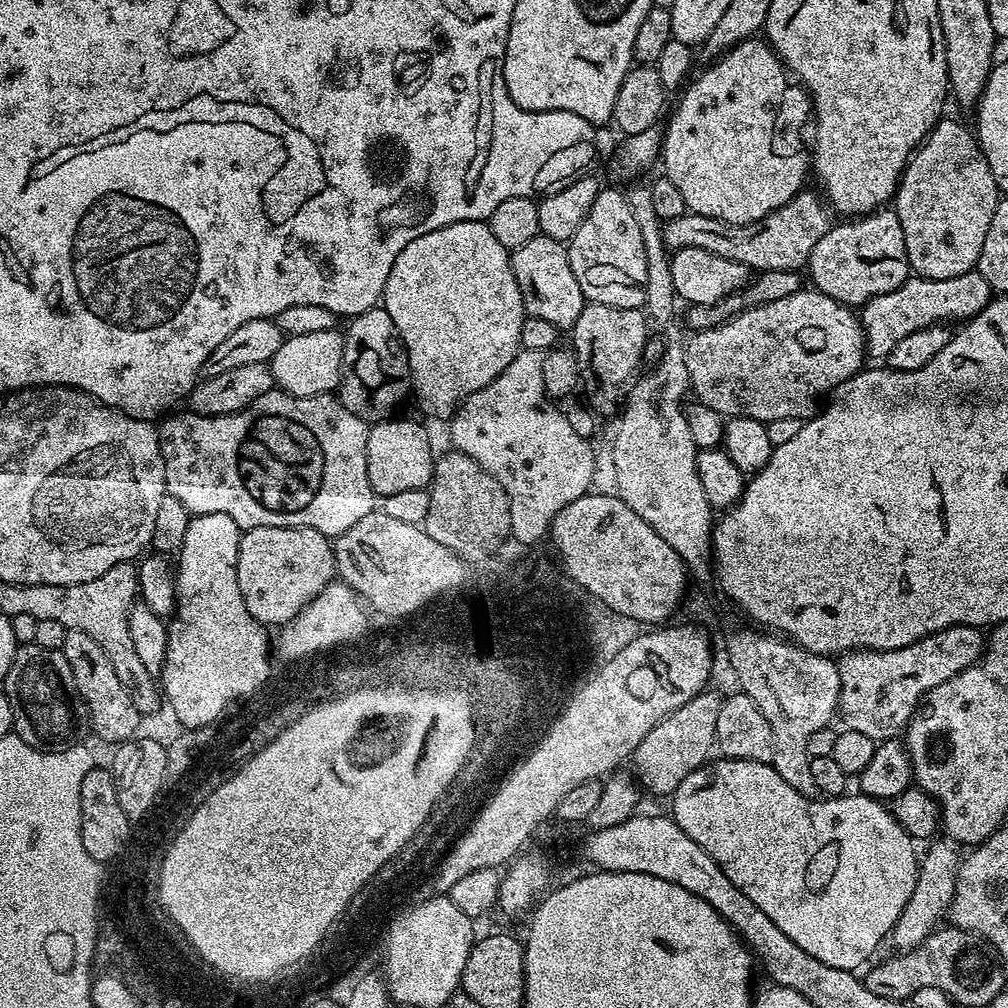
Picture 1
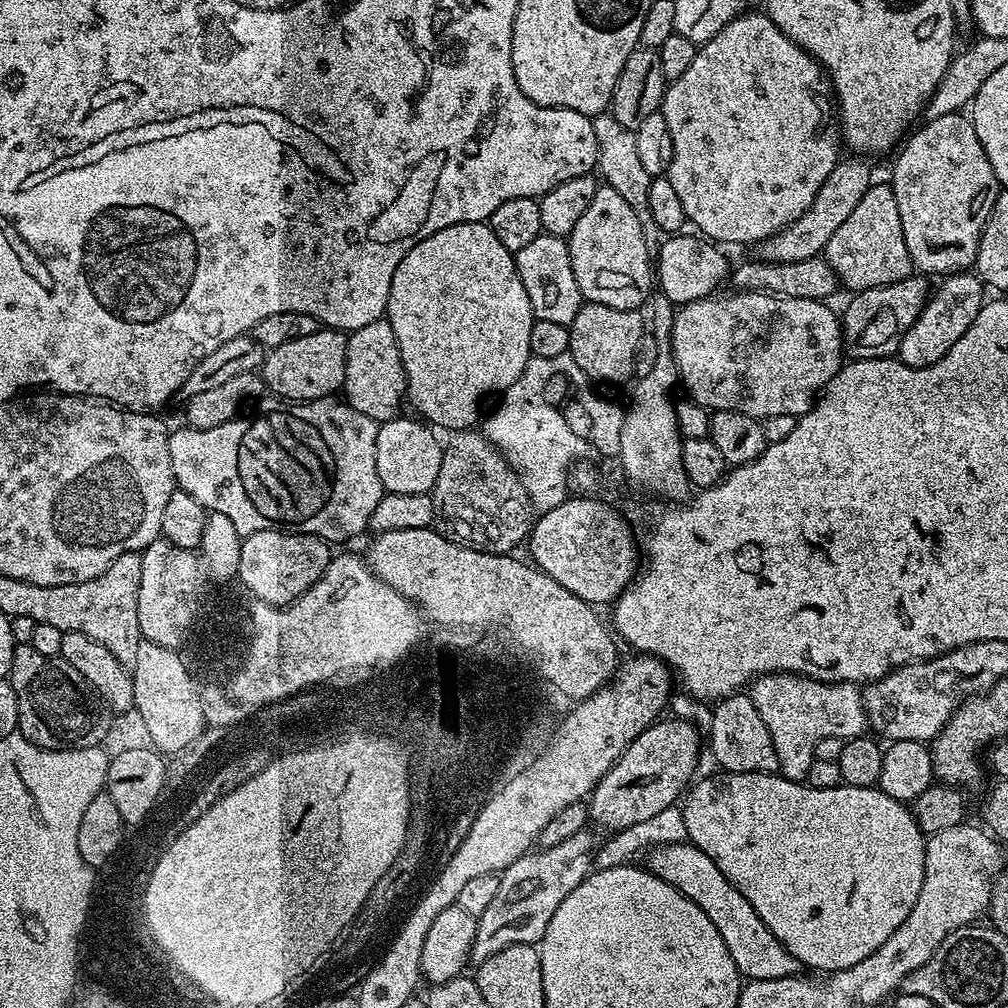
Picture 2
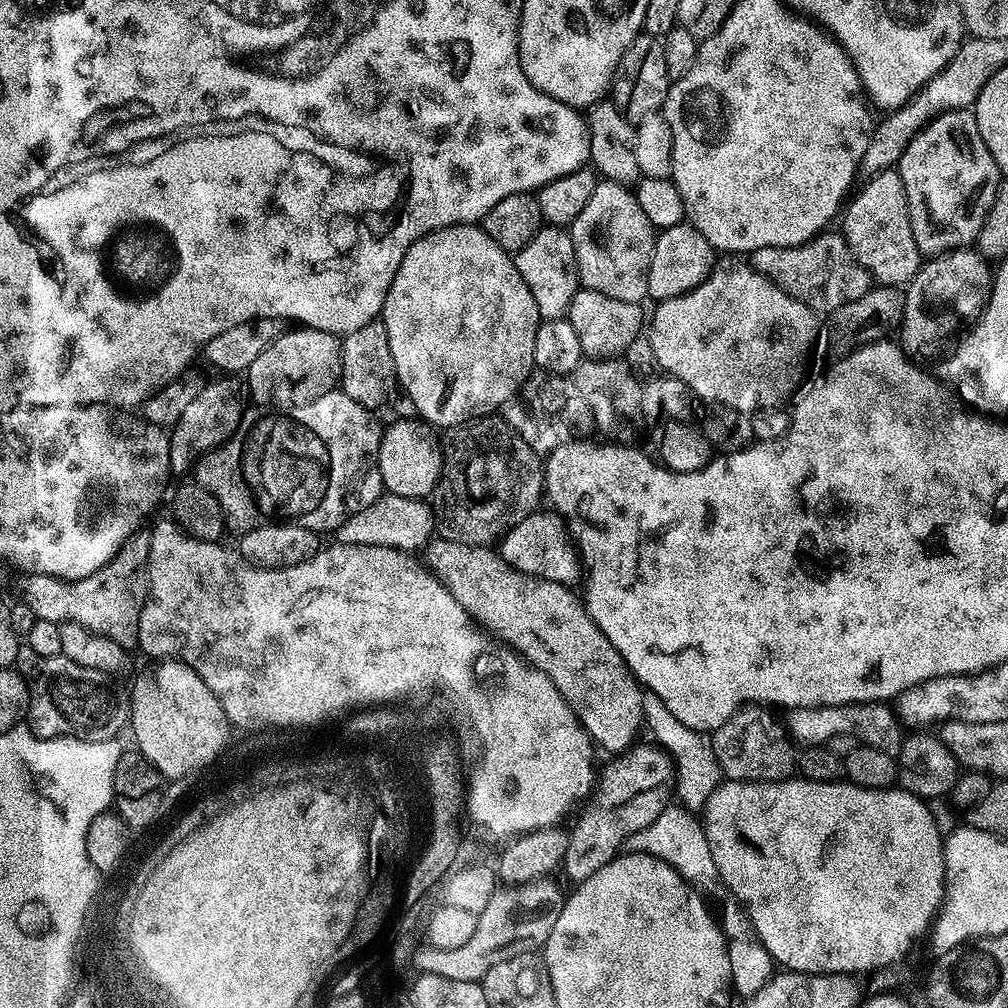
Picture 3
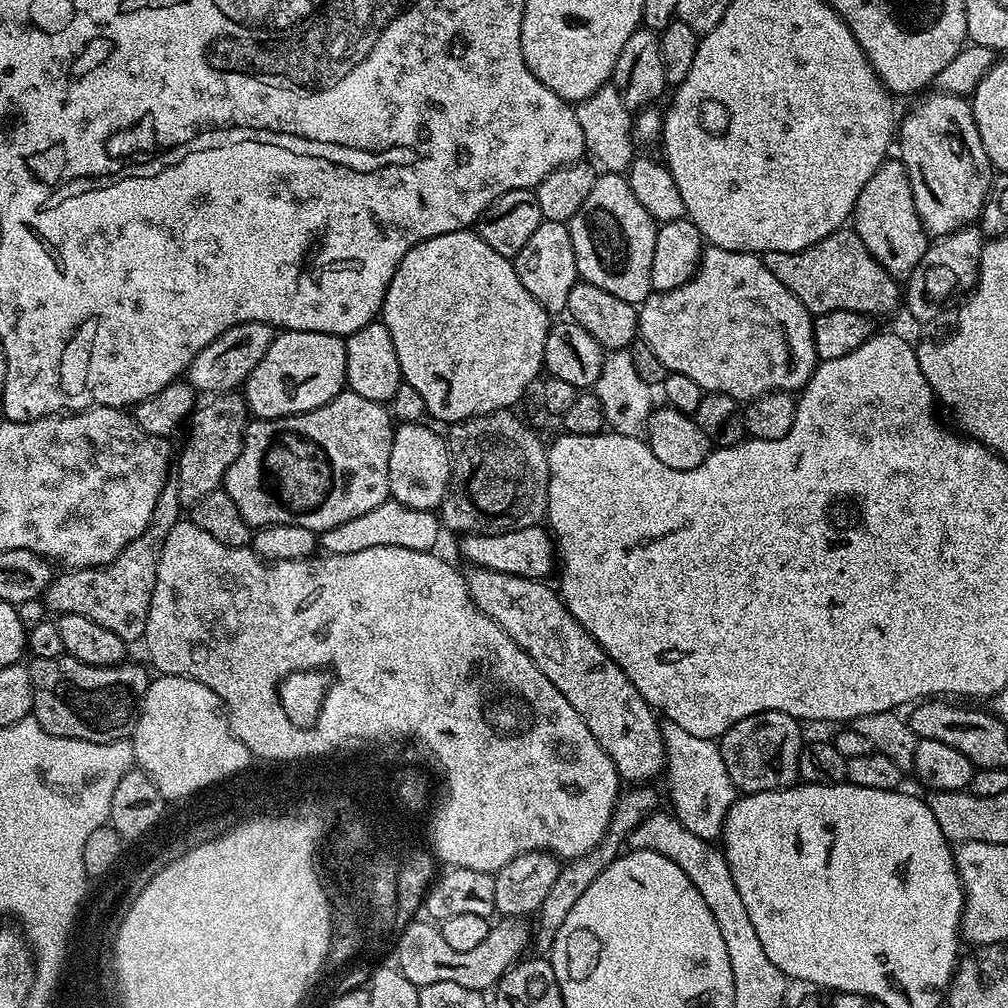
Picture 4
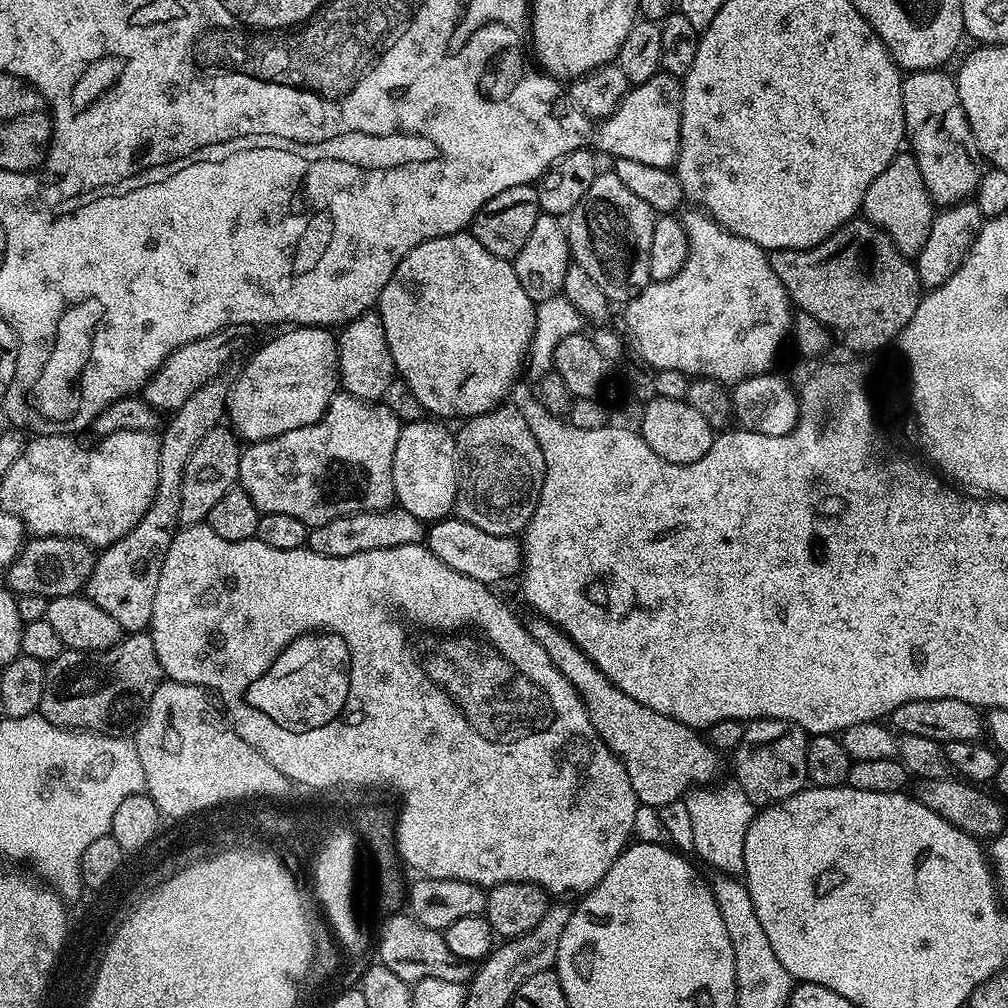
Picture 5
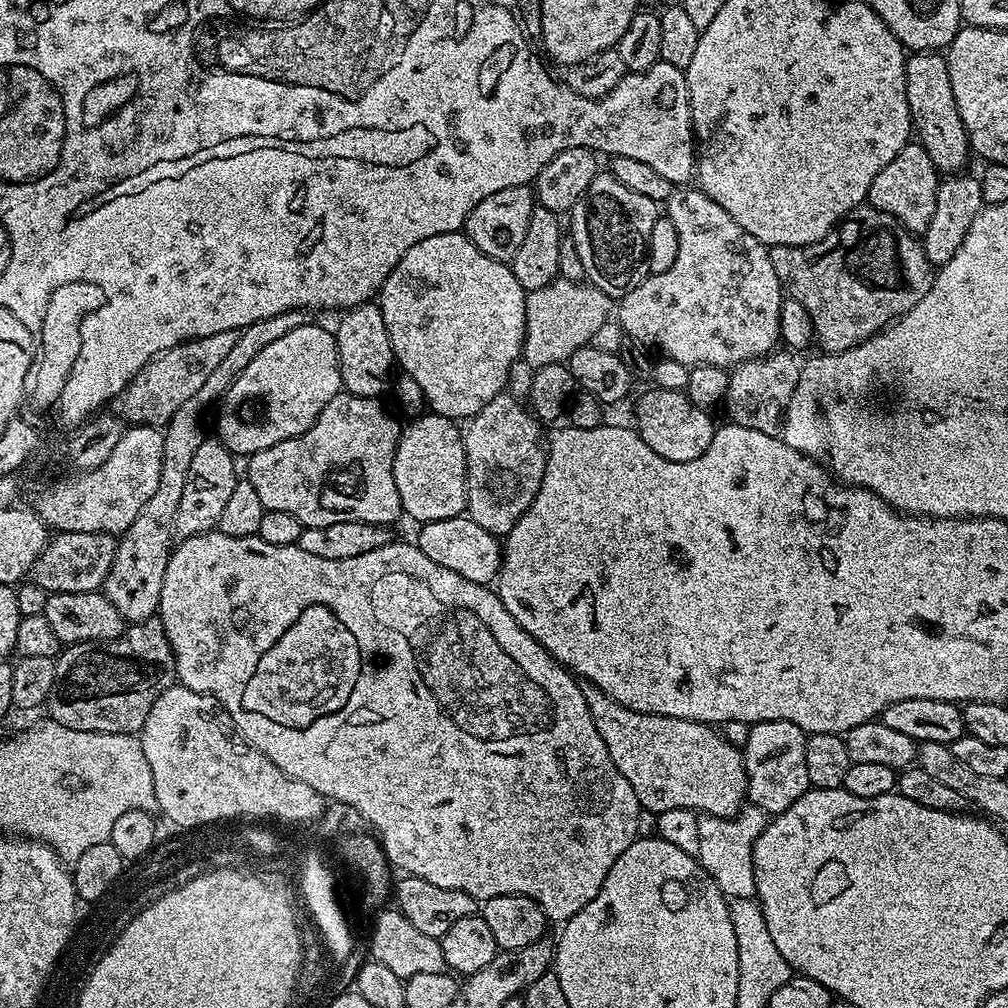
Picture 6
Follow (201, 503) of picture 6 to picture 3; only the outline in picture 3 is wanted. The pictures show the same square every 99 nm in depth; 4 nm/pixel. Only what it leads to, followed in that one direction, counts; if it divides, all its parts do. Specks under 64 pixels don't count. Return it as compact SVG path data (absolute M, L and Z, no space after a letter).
M228 374L224 380L209 379L204 389L188 404L182 418L170 429L170 462L173 473L179 474L193 467L197 458L205 452L220 447L241 431L240 419L244 416L244 400L246 404L246 388L240 384L235 375Z

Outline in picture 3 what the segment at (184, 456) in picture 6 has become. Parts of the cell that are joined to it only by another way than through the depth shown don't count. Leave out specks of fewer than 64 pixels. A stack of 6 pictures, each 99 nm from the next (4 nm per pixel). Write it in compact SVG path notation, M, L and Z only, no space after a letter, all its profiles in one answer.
M137 534L120 547L118 554L104 568L94 574L77 580L59 580L53 576L23 577L19 599L30 610L34 610L37 620L55 624L77 624L94 630L118 642L118 646L132 650L138 645L138 618L148 598L148 555L151 535Z

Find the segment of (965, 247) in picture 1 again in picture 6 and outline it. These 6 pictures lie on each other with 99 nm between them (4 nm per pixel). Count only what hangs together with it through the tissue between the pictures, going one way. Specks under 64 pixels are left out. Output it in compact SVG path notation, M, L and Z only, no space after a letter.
M939 51L917 52L904 61L906 70L906 102L910 106L915 135L930 156L937 173L956 174L970 157L966 126L962 126L962 114L958 114L958 102L954 102L954 86L950 86L948 61Z

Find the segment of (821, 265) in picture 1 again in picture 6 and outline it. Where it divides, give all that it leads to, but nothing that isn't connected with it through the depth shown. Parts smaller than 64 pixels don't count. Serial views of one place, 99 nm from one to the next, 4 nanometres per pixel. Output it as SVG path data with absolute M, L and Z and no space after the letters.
M910 142L894 159L878 170L878 178L870 182L867 203L879 212L890 214L901 226L913 234L923 234L930 226L936 209L936 191L940 188L941 177L936 167L930 162L924 147L918 142Z

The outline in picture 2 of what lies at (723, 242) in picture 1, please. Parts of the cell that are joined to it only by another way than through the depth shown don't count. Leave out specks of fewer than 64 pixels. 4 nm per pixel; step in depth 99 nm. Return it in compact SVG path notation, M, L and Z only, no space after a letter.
M844 158L837 163L830 178L822 182L822 190L818 190L814 202L810 202L808 209L797 220L755 245L755 259L766 262L806 262L806 258L814 258L823 253L830 238L834 238L834 230L838 230L838 226L850 218L854 206L862 202L862 194L866 194L866 190L874 183L872 172L868 169L869 161L864 158L852 159L856 160Z

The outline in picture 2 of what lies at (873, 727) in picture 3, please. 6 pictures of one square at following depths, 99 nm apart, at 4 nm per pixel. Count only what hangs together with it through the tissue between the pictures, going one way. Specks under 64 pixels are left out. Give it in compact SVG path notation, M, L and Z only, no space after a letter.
M769 672L768 675L758 676L752 681L750 695L758 714L762 714L762 722L766 722L766 730L770 730L770 738L774 738L774 750L778 750L780 763L779 775L788 780L807 781L810 766L816 759L816 747L818 742L822 742L822 738L852 740L867 733L870 728L864 709L864 697L855 684L812 680L808 676L798 676L795 672Z

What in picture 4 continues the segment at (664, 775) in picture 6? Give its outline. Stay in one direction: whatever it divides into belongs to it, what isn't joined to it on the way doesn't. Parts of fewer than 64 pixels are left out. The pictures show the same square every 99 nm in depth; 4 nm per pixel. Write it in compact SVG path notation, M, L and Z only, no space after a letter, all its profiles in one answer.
M473 567L471 571L472 573L467 573L466 579L474 606L478 606L478 610L482 610L482 614L489 616L495 624L502 626L502 630L506 630L506 634L510 634L510 638L514 638L514 642L518 642L520 649L532 659L534 666L538 666L538 670L542 670L542 674L546 674L546 678L554 682L558 694L562 694L562 698L566 698L566 702L570 702L570 706L578 710L582 722L590 726L590 734L598 738L598 746L602 746L602 750L610 754L621 781L640 786L652 782L659 772L661 775L666 768L666 757L664 739L660 733L661 721L657 713L638 694L630 678L626 678L626 674L613 662L610 654L606 654L600 643L577 622L574 614L570 614L570 610L560 599L559 591L555 587L547 588L544 580L531 580L489 568Z

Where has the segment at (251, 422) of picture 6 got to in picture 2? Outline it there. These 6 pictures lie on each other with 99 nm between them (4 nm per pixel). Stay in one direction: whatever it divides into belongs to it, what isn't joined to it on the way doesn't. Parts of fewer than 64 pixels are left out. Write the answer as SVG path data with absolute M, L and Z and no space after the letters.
M321 330L306 338L294 338L294 342L286 342L282 346L271 349L265 355L262 365L262 379L265 389L273 392L276 398L284 402L303 402L306 400L323 400L339 393L344 386L346 370L346 350L348 336L339 330Z

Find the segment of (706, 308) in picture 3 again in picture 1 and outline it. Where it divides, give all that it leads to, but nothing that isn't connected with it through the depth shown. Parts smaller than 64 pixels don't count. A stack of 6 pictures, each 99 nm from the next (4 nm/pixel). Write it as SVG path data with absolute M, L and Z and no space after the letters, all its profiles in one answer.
M801 290L790 294L790 298L778 298L778 302L756 304L722 326L693 331L691 335L686 340L686 370L690 370L691 395L725 418L745 416L765 422L774 418L794 418L803 422L816 415L823 392L831 393L866 364L864 331L857 313L849 305L839 304L815 290Z

